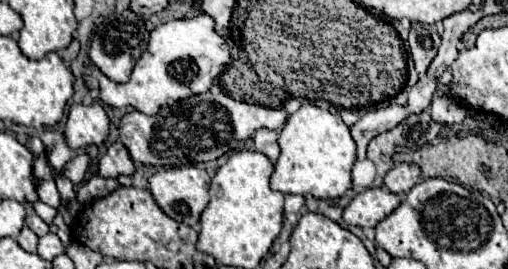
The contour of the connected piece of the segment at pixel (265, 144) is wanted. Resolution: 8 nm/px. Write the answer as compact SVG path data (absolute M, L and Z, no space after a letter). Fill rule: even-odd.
M261 128L261 130L257 130L255 134L253 134L253 144L255 144L255 148L257 148L257 152L263 152L273 164L277 162L277 158L279 158L279 144L277 144L277 132L273 132L273 130L265 130L265 128Z

